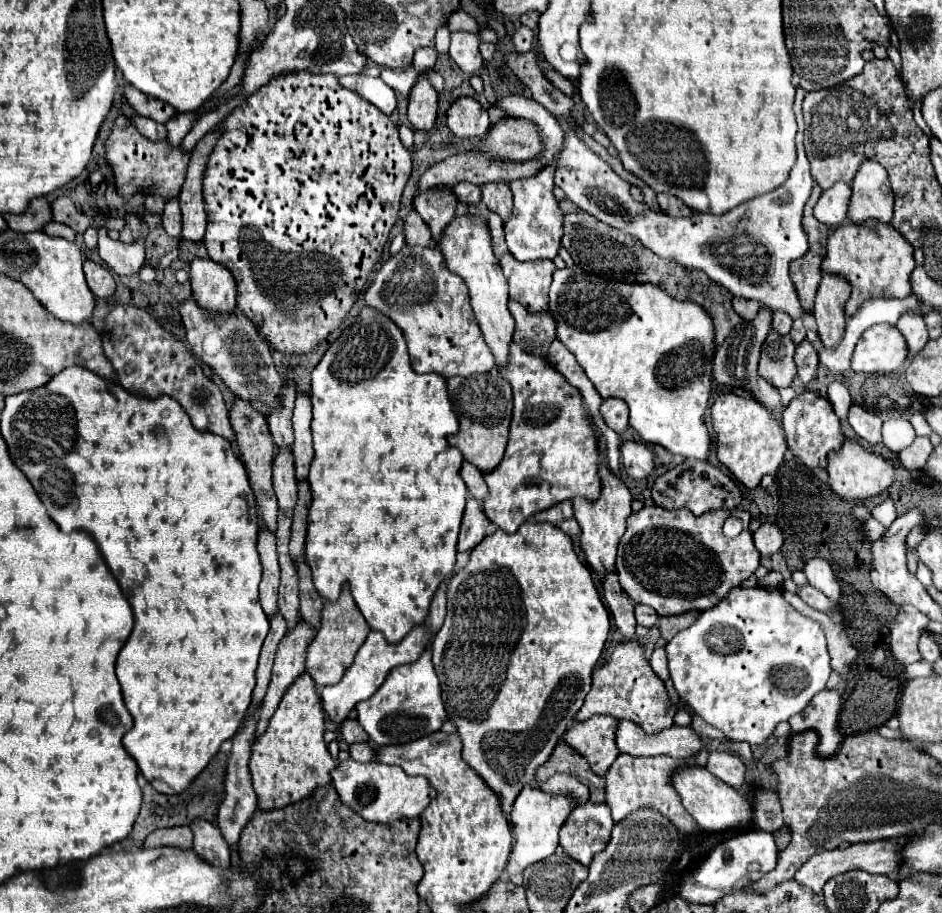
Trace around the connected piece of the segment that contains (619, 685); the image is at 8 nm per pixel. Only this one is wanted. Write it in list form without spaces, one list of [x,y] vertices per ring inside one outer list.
[[[625,640],[615,646],[609,662],[593,672],[591,692],[585,698],[583,708],[575,720],[587,720],[595,714],[611,714],[615,718],[627,718],[639,724],[647,734],[657,734],[673,726],[673,716],[677,708],[671,704],[663,680],[651,670],[647,658],[643,656],[643,646],[633,640]]]

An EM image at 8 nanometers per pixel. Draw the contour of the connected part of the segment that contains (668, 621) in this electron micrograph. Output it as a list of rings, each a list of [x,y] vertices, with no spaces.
[[[691,610],[691,612],[685,612],[685,614],[679,614],[679,616],[667,616],[667,618],[659,618],[659,632],[661,632],[661,638],[665,642],[669,642],[679,630],[691,626],[695,620],[697,620],[699,612],[697,610]]]

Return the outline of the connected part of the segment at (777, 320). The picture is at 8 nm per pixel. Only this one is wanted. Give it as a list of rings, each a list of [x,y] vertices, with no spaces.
[[[773,312],[773,330],[779,334],[789,334],[793,326],[793,318],[783,312]]]

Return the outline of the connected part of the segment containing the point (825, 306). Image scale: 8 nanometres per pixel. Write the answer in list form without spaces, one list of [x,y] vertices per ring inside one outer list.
[[[831,274],[823,276],[815,296],[813,314],[817,318],[817,332],[825,348],[835,348],[843,340],[845,334],[843,306],[849,294],[851,286],[843,278]]]

